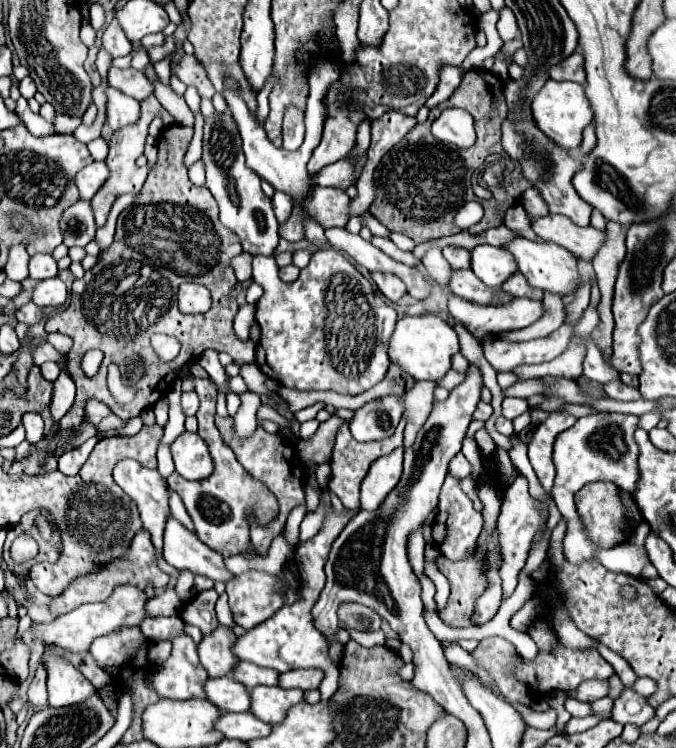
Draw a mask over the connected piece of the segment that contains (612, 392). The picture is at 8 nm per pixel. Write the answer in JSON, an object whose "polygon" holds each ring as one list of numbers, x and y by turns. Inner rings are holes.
{"polygon":[[615,380,615,382,609,382,603,386,607,398,611,400,623,400,623,402,629,402,629,400,639,400,639,392,627,384,623,384,621,380]]}

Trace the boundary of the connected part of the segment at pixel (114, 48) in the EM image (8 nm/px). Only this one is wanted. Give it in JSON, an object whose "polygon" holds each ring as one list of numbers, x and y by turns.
{"polygon":[[113,20,107,30,103,32,103,38,101,38,101,46,109,52,111,58,117,58,117,56,127,56,131,52,131,42,127,40,125,32,121,30,121,26]]}

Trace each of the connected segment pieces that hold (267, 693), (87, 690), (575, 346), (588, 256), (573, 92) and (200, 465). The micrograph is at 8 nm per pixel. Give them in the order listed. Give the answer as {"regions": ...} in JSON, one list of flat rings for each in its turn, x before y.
{"regions":[[[257,686,251,690,251,712,271,726,281,724,289,708,303,702,303,690,285,690,279,686]],[[45,656,47,664,47,688,49,688,49,706,67,708,85,702,93,694,97,694,95,686,69,662,59,660,55,656]],[[575,336,569,342,569,348,565,354,557,356,551,362,543,362,543,364,535,364,535,366,523,366,513,370,517,376,521,376,523,380,529,378,541,378,541,376,555,376,555,378,569,378,575,380,583,374,583,358,585,358,585,340,581,340,579,336]],[[543,216,533,220,533,232,539,240,559,244,581,260,593,260,607,240,605,230,597,230,593,226,581,228,565,216]],[[547,80,547,84,541,88,541,92,533,98,533,116,537,120,537,126,561,148,575,150,581,144,583,130,591,124,593,112,589,108,589,102,585,100,585,92,581,84,575,82,557,82]],[[183,432,171,444,175,470,189,480,205,480,213,472,213,458,207,450,207,442,199,434]]]}

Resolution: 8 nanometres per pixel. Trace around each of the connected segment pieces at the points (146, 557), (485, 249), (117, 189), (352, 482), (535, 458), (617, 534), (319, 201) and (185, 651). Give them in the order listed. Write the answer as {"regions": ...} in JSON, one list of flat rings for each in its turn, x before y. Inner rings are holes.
{"regions":[[[141,530,141,532,133,538,125,560,115,560,115,562,111,562,111,564,105,564,99,574,85,576,85,578,77,578,77,580,63,592,63,596,53,598,53,602,51,602,51,612,53,612,55,616,61,616,61,614,71,612,73,608,85,604,85,602,101,602,101,600,109,598,111,592,113,592,113,588,117,588,117,586,121,586,121,584,133,584,133,586,137,586,137,588,143,590,143,588,147,586,147,582,151,582,155,588,165,588,165,586,171,582,171,576,157,566,157,552,155,552,155,548,153,548,151,534,149,534,147,530]],[[477,246,471,252,471,270,487,286,499,288,509,276,517,272,513,254,497,246]],[[153,96,149,100,143,100,141,102,141,118,137,124,129,126,129,128,123,128,123,130,117,130,109,142,109,156,107,156,107,164,111,168,111,176,109,180,99,188,99,192,95,194,95,198,91,200,93,202,93,212,95,212,95,222,97,222,97,228,105,226,107,222,107,216,109,216,109,210,113,206,113,202,121,196,121,194,127,194,127,192,139,192,145,178,147,178,147,168,139,168,135,164,137,156,143,154,143,146,145,146,145,138,147,138,147,128,149,128,149,122,155,117,161,116,163,120,166,120,166,124,174,124,173,117,165,112,165,108,159,104,159,100]],[[401,420,401,424,397,426,395,434,391,438,385,440,377,440,377,442,357,442,351,432,349,426,341,426,337,432,337,442,333,448,333,458,331,458,331,476,329,476,329,488,341,498,345,508,359,508,359,486,371,466,373,460,377,460,381,454,389,454,391,450,395,450,397,446,403,444,403,428,405,428,405,420]],[[553,412,543,424,539,424,535,428,533,440,529,442,531,448,531,464,539,476,539,482,543,484,543,488,547,492,551,492,553,480,555,480,555,466,553,466,553,442,557,438,559,432,571,428,577,422,577,418,561,414,561,412]],[[613,482,587,484,585,488,581,488,581,492,575,494,575,506,577,506,577,514,587,530,589,540,599,548,615,548,615,546,623,544,635,530,631,520,627,518,627,510,621,504,619,486,615,486]],[[337,188,313,190,305,202,305,212,313,216,323,228,345,226,349,220,349,202,351,198]],[[185,634,173,638,171,656,157,666,157,672,153,670,151,680,163,698,205,698,203,686,209,680,209,674,199,662,197,644,193,644,193,640,189,640]]]}

